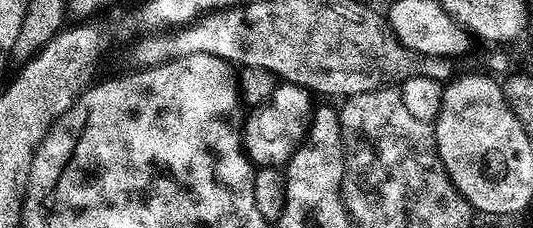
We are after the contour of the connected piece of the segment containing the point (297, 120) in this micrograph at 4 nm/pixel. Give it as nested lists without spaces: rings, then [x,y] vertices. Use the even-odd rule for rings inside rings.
[[[278,83],[275,94],[267,103],[254,107],[243,124],[243,147],[246,156],[257,168],[284,169],[295,150],[309,134],[315,111],[314,97],[309,89],[298,84]],[[246,123],[246,124],[245,124]]]

